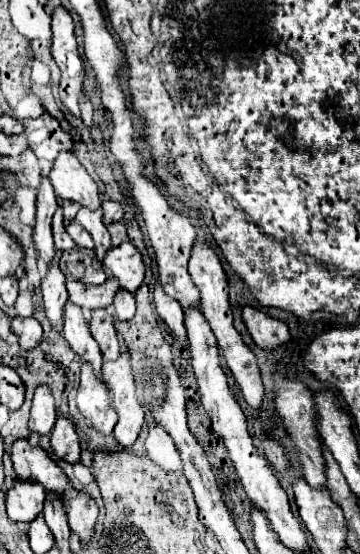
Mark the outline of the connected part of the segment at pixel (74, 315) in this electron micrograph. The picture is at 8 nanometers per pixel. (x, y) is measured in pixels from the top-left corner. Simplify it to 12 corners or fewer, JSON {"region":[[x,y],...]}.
{"region":[[64,304],[64,338],[96,374],[100,346],[90,334],[84,310]]}

